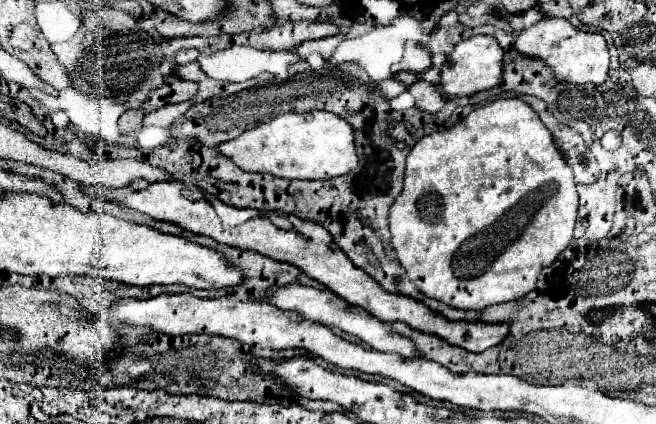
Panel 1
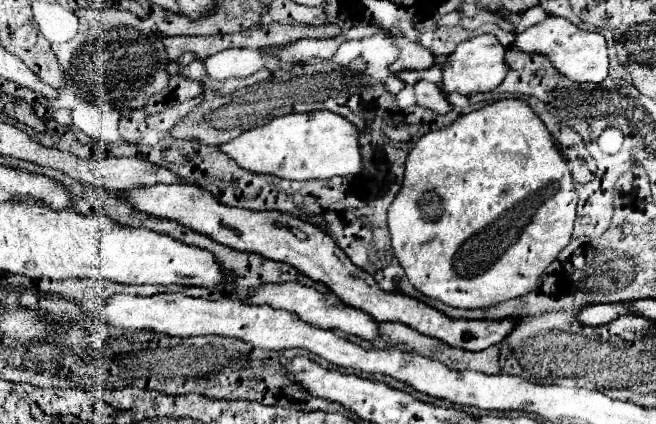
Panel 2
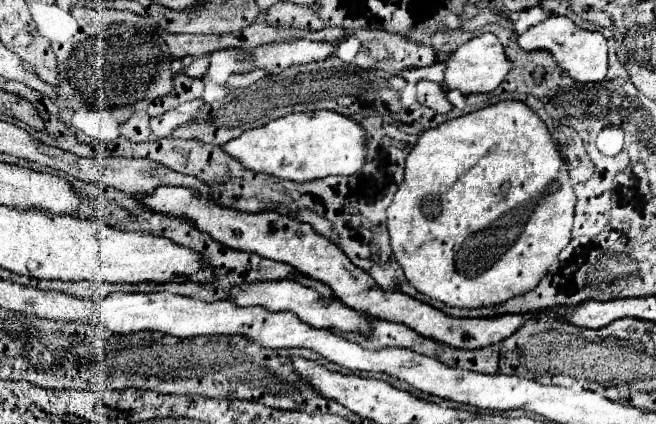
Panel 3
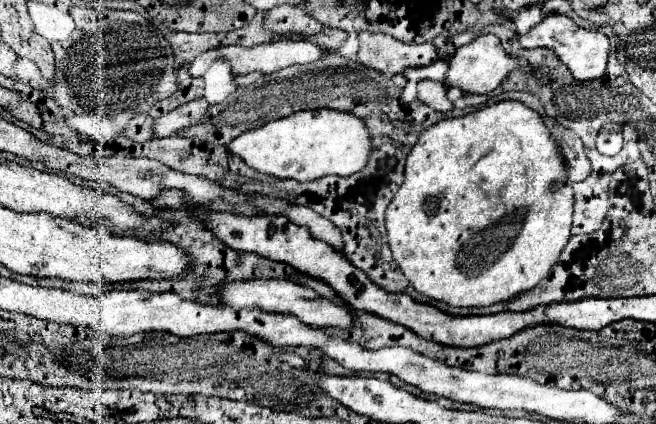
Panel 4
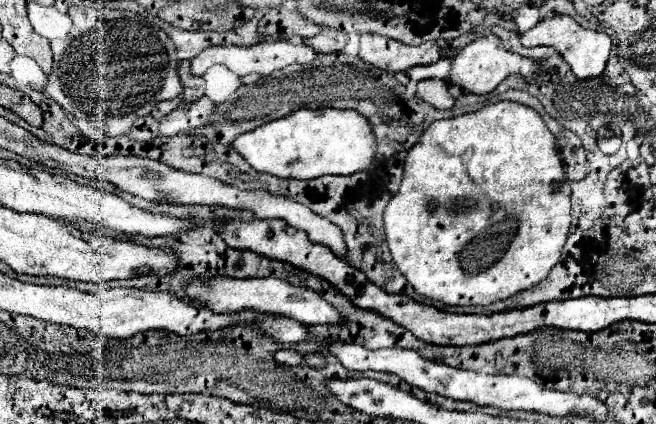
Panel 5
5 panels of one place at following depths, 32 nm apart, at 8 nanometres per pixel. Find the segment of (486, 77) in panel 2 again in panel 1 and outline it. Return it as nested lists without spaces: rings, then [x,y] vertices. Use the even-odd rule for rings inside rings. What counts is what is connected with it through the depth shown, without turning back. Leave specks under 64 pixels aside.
[[[474,36],[456,44],[454,52],[446,58],[442,66],[440,88],[444,96],[472,96],[482,90],[490,90],[504,78],[504,50],[494,36]]]

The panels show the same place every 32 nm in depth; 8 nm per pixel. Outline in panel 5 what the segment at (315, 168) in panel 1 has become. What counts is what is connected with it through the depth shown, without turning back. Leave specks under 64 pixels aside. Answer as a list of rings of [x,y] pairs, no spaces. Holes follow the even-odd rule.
[[[346,108],[296,110],[290,116],[272,120],[252,132],[242,134],[232,146],[258,172],[270,172],[278,178],[290,176],[310,180],[326,174],[354,174],[368,170],[376,156],[376,138],[370,122],[360,112]]]

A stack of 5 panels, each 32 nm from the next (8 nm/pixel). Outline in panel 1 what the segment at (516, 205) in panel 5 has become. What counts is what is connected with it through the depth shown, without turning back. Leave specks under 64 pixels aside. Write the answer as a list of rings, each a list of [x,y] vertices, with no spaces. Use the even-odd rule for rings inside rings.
[[[508,98],[508,100],[494,100],[474,112],[470,112],[466,118],[456,122],[450,128],[436,130],[424,138],[420,138],[414,148],[410,150],[406,158],[406,176],[404,176],[404,188],[400,196],[394,200],[390,208],[390,232],[392,232],[392,246],[396,250],[396,256],[406,270],[408,278],[416,284],[416,288],[436,298],[452,308],[464,308],[464,310],[480,310],[492,304],[510,302],[516,298],[522,298],[524,294],[536,290],[536,282],[540,272],[556,262],[558,254],[570,244],[572,230],[576,224],[576,208],[578,208],[578,194],[576,194],[576,182],[572,176],[572,170],[568,168],[564,156],[554,144],[552,134],[542,124],[538,114],[520,98]]]

